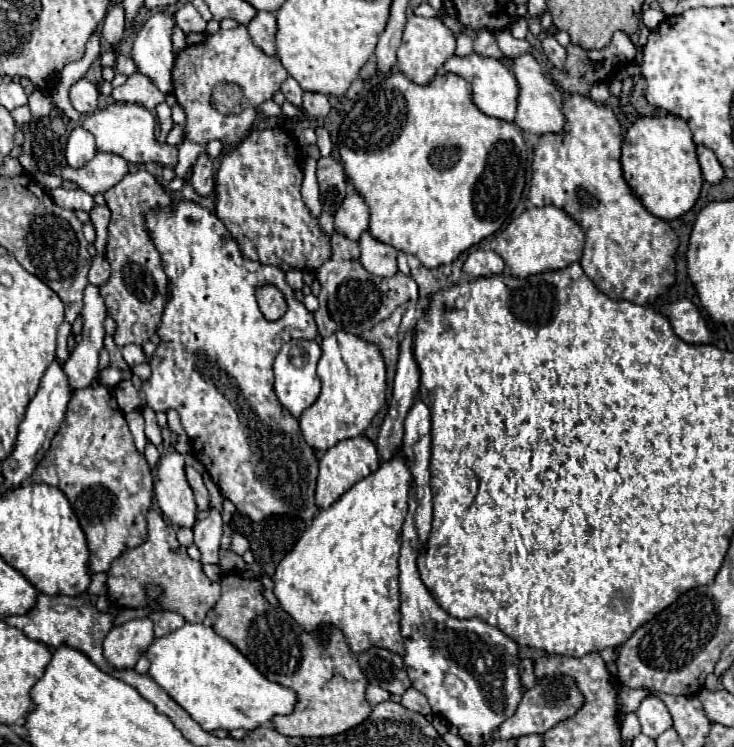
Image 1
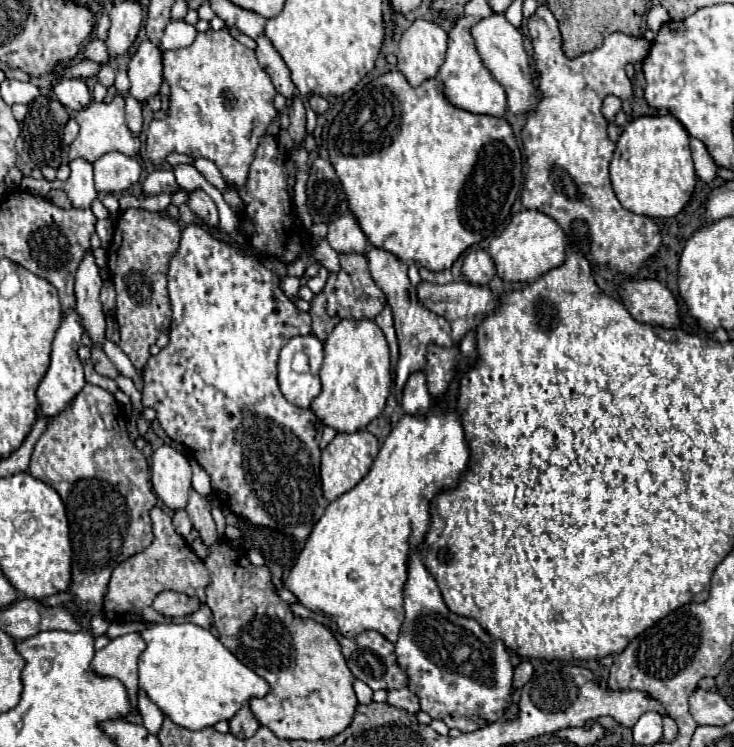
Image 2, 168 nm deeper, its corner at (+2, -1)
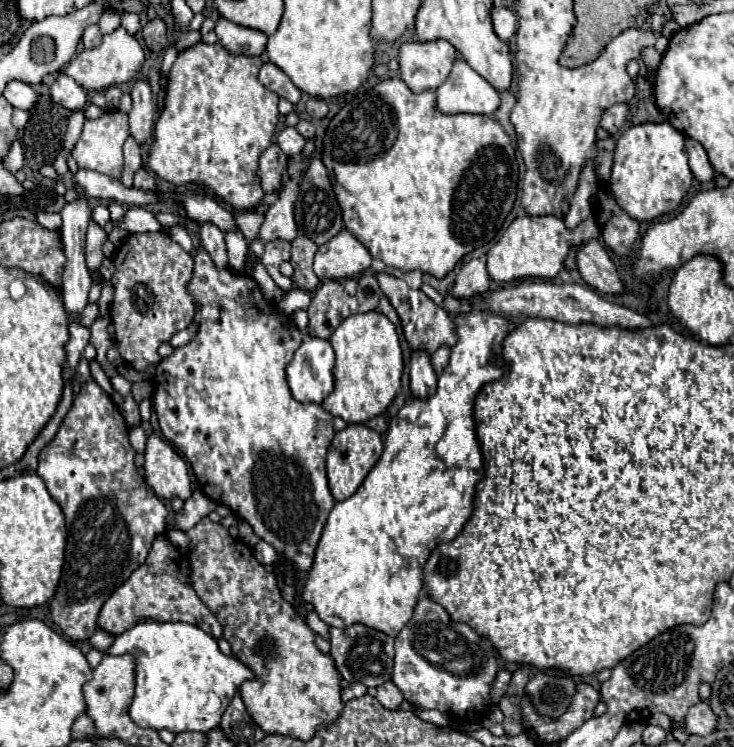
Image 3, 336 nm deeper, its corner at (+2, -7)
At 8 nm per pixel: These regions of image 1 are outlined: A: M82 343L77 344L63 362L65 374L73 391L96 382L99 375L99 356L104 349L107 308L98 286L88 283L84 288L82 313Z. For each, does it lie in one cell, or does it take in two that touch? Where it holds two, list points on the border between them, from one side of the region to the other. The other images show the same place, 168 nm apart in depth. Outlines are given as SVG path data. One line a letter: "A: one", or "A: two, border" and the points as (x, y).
A: one

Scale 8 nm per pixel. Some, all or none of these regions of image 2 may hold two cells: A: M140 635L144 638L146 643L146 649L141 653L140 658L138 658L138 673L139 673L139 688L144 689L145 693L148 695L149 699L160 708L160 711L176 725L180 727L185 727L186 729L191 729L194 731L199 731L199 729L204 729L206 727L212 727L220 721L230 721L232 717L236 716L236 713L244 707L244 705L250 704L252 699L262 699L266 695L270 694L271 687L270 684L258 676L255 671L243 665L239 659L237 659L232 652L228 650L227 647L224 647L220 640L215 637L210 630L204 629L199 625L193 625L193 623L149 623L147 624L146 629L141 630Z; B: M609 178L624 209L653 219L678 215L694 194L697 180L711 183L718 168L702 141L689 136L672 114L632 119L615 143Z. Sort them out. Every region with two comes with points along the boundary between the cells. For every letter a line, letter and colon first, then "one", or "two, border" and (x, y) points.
A: one
B: two, border (691, 137), (688, 140), (688, 144), (694, 172), (698, 178)

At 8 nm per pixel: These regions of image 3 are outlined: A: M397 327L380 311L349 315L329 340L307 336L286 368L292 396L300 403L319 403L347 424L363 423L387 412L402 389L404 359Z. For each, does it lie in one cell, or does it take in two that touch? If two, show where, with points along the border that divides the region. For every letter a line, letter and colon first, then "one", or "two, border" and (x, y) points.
A: two, border (329, 339), (335, 356), (332, 370), (334, 384), (331, 391), (321, 401), (321, 404)

